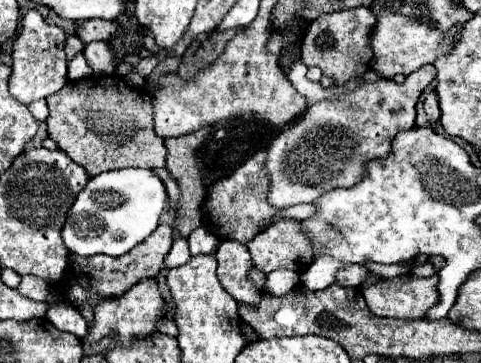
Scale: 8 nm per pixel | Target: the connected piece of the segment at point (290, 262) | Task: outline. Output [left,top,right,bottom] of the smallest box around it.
[248,218,314,274]

